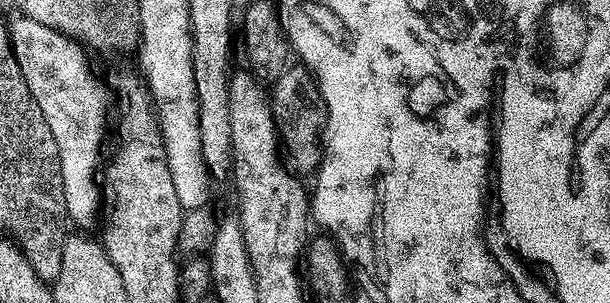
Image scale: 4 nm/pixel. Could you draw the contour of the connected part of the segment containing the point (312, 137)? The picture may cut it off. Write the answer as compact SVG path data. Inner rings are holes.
M302 62L292 63L286 67L282 74L273 81L269 92L271 113L275 115L275 128L279 132L279 142L285 163L296 174L314 173L318 169L319 161L323 158L323 128L327 125L327 107L322 96L319 95L319 81L314 73Z

